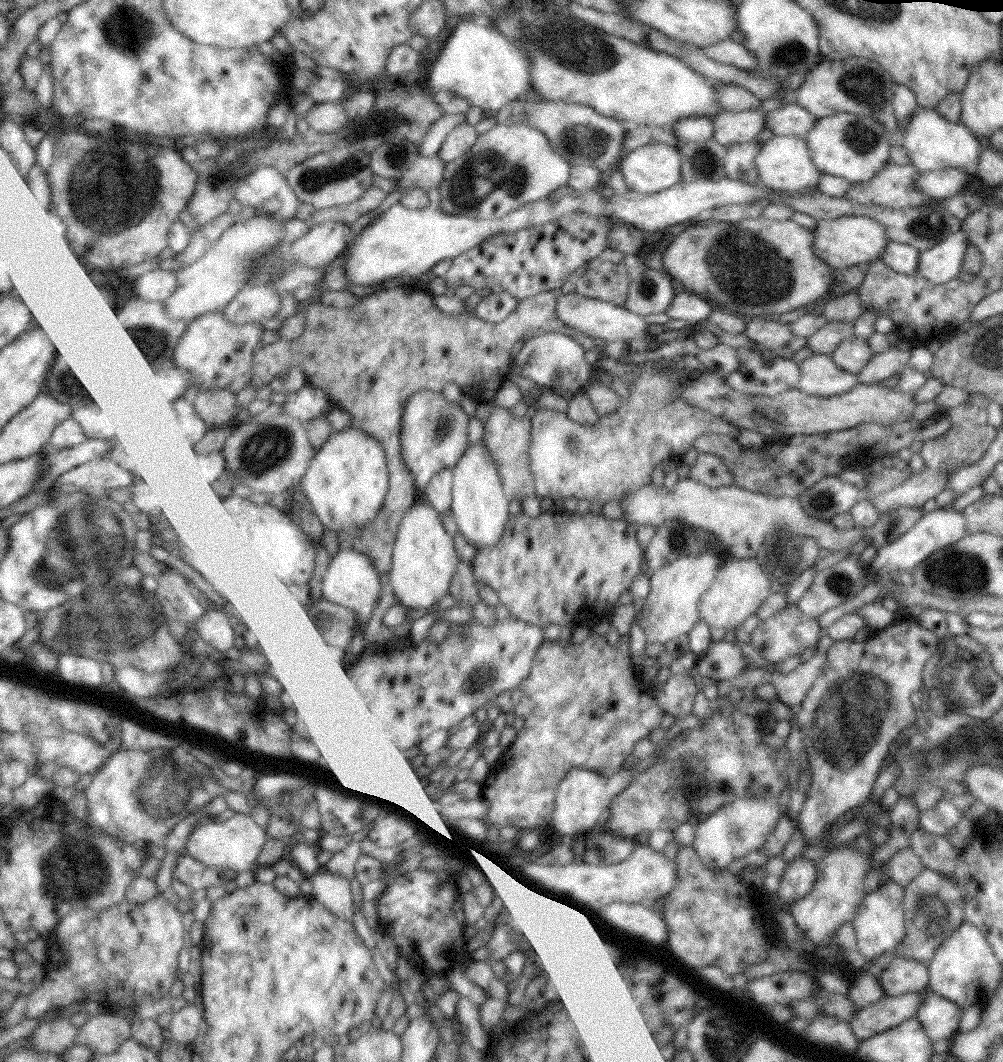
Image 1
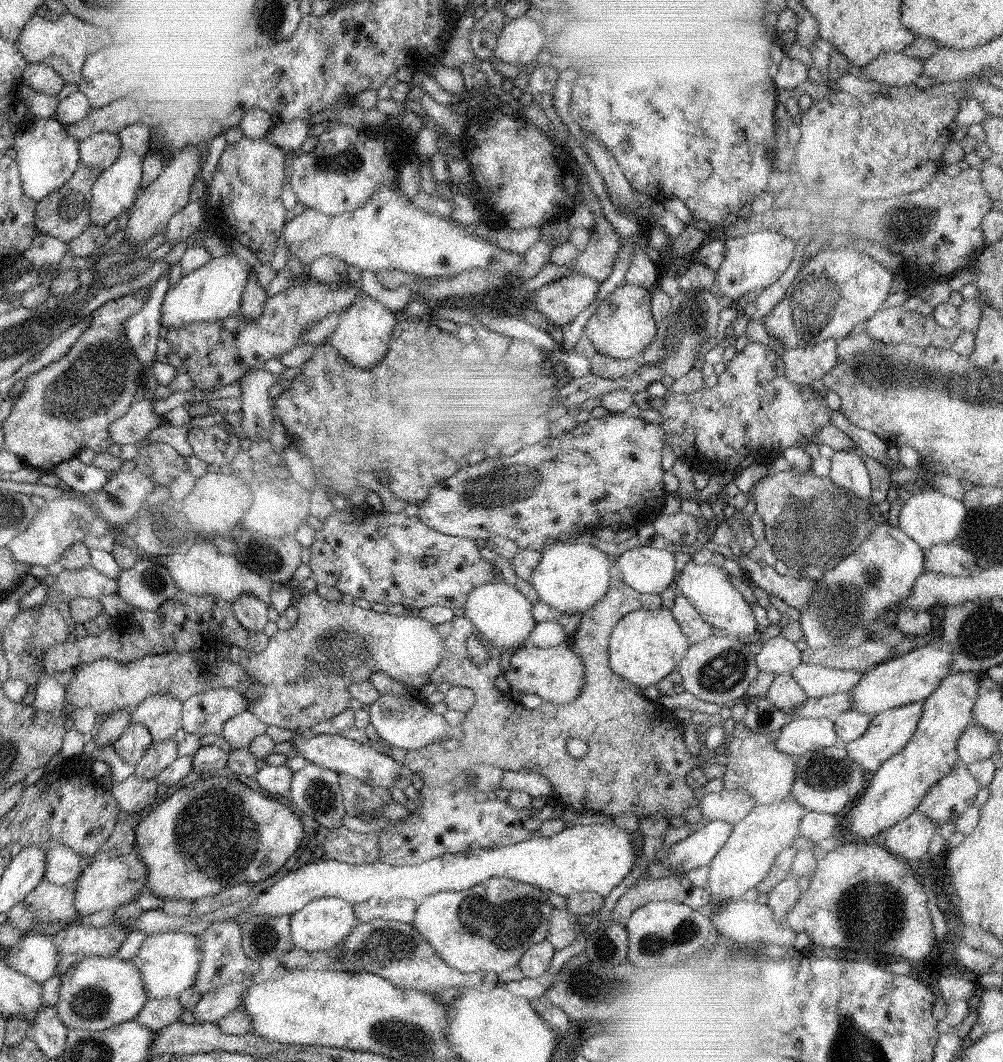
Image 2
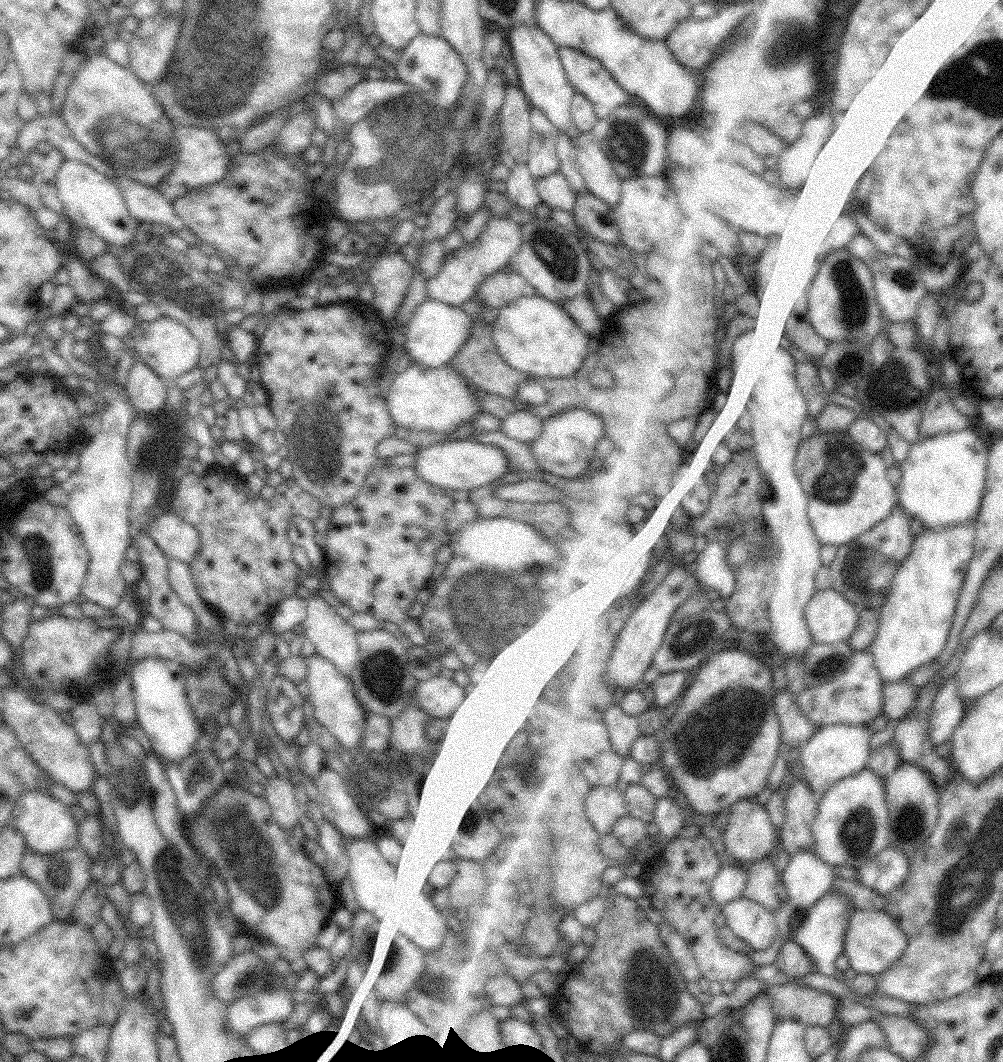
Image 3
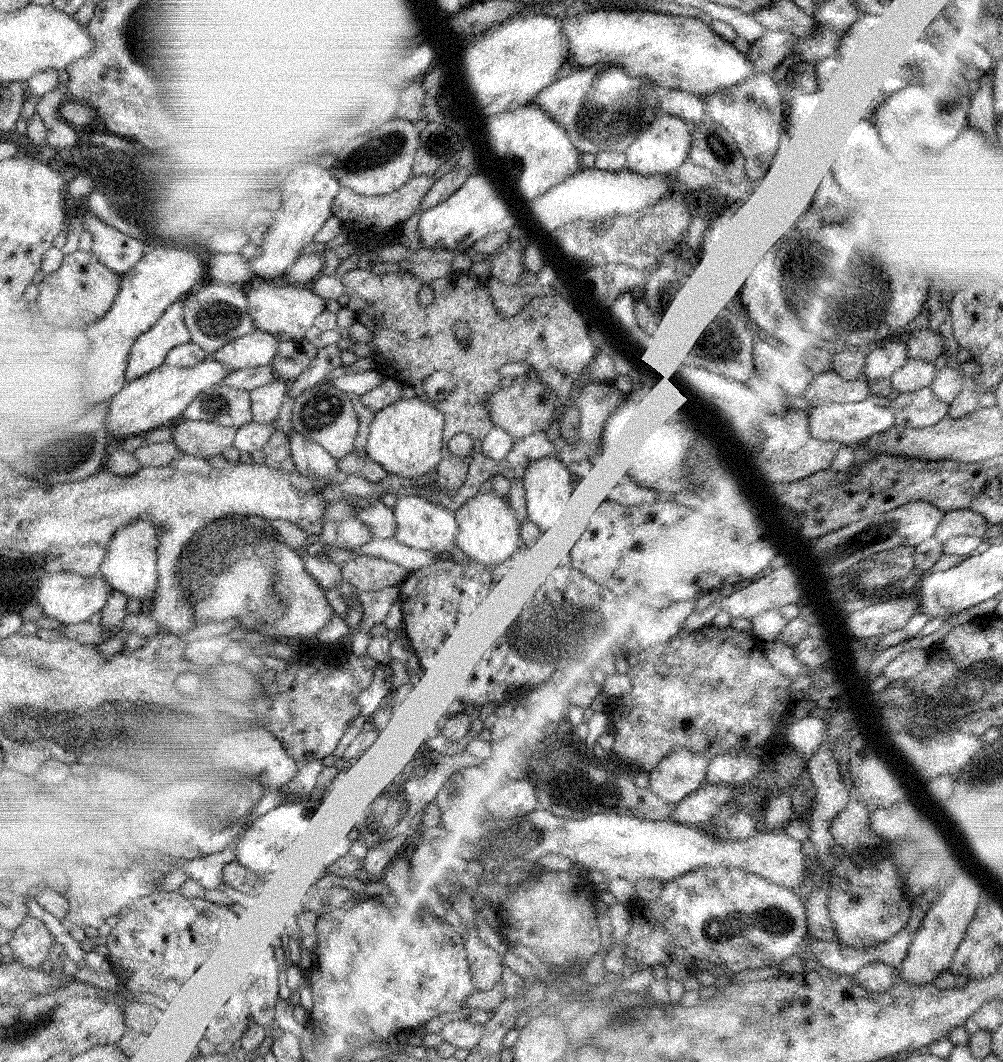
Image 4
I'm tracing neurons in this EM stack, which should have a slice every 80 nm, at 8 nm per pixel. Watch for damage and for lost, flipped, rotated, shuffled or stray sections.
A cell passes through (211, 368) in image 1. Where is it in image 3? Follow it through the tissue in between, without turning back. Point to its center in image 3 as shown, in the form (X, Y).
(649, 211)

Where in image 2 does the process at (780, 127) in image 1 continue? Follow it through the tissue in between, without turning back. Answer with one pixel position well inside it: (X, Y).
(157, 1014)

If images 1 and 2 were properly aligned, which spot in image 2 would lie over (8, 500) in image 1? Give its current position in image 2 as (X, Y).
(912, 655)

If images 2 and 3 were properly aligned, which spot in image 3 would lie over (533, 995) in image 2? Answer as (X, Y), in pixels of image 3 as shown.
(902, 435)

